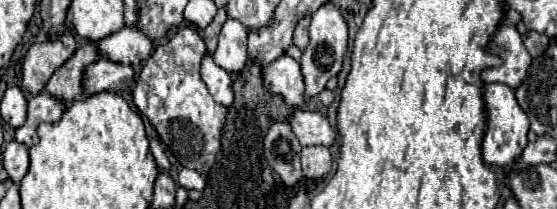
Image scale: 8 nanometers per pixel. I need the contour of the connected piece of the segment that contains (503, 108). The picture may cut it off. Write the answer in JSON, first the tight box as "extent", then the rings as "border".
{"extent":[482,83,528,167],"border":[[[490,83],[486,85],[484,91],[484,101],[486,101],[486,113],[488,113],[488,125],[486,125],[486,135],[482,141],[482,159],[486,165],[500,165],[508,167],[514,163],[520,153],[524,151],[528,143],[528,115],[524,109],[518,105],[514,97],[514,89],[502,83]]]}

